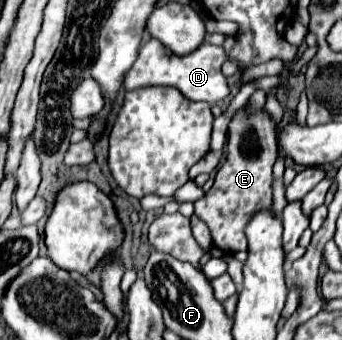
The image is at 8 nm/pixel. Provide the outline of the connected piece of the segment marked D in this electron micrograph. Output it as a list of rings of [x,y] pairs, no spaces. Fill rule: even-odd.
[[[150,39],[148,43],[142,45],[136,63],[126,73],[124,87],[138,89],[146,85],[172,85],[172,87],[178,87],[182,95],[188,97],[190,101],[206,101],[214,105],[230,95],[228,81],[220,71],[224,61],[226,61],[226,51],[218,45],[203,43],[196,51],[180,57],[180,55],[174,55],[170,49],[166,49],[166,45],[162,45],[158,39]]]

